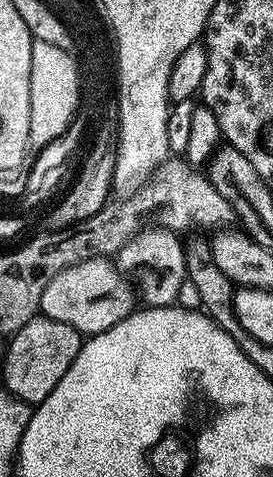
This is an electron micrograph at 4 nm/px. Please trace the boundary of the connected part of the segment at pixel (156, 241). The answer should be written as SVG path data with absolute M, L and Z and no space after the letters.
M146 227L122 246L115 255L114 264L119 273L132 280L131 288L139 300L141 297L145 301L145 306L157 309L163 305L175 305L182 283L188 279L185 248L185 242L177 234L159 227Z

